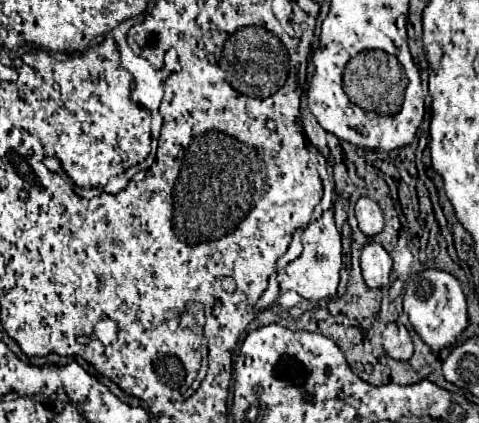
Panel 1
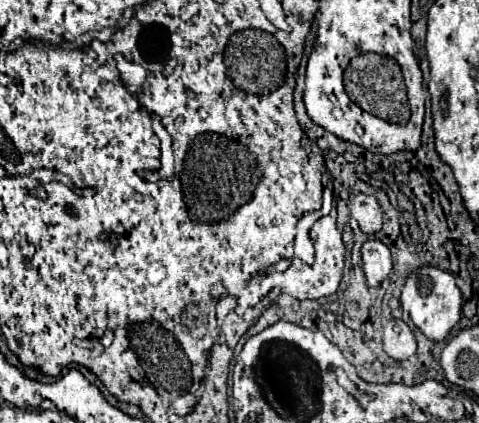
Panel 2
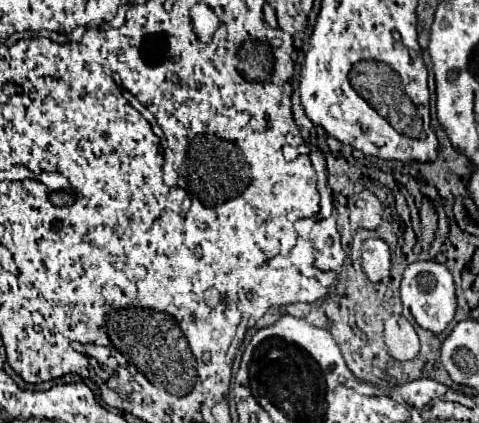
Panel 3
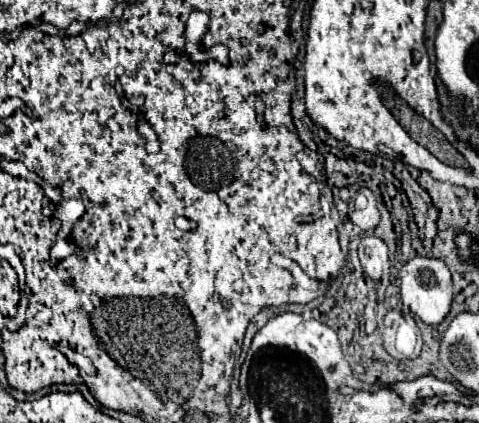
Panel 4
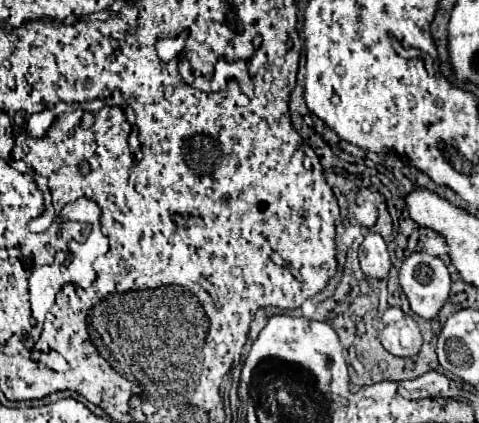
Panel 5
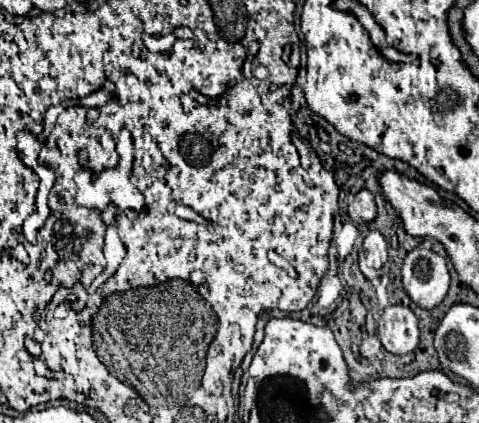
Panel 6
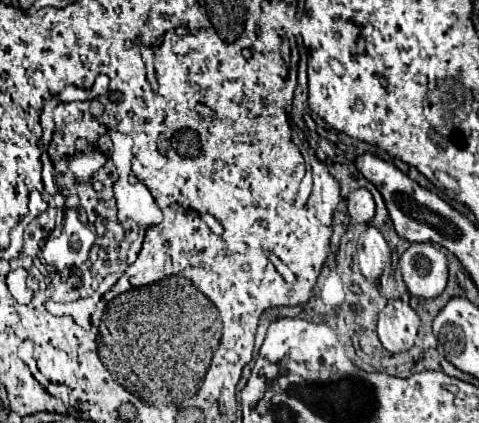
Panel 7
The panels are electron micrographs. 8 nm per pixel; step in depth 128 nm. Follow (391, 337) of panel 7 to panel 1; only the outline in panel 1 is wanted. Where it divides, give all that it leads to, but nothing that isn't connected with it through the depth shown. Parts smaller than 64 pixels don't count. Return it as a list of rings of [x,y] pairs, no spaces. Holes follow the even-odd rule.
[[[392,322],[384,330],[384,350],[394,360],[408,360],[414,352],[412,338],[404,324]]]

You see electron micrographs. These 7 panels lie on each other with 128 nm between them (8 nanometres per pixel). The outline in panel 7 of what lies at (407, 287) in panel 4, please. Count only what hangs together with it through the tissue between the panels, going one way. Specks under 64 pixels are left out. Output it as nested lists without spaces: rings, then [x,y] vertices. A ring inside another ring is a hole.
[[[430,242],[410,244],[400,256],[400,270],[408,290],[420,298],[436,298],[448,282],[446,254]]]

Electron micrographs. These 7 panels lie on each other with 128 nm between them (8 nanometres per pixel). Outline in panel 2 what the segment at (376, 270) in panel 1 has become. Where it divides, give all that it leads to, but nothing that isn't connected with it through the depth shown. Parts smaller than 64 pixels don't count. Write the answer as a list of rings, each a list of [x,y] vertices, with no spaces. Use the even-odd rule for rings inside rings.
[[[368,238],[362,244],[362,270],[366,274],[368,286],[378,286],[384,278],[388,278],[392,270],[392,258],[384,242]]]

